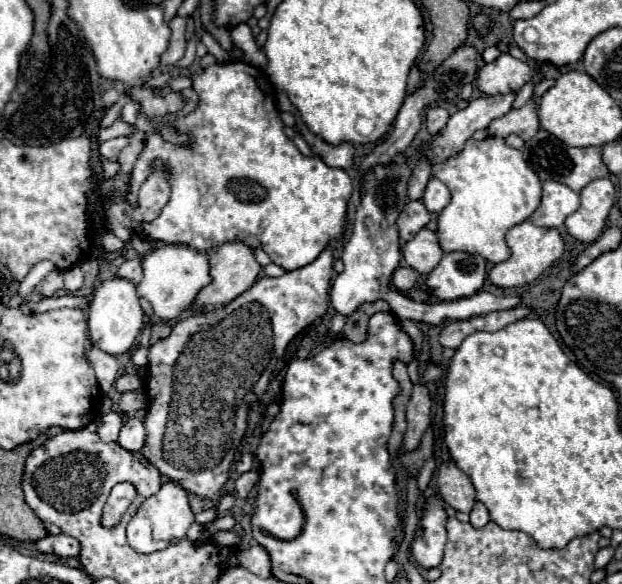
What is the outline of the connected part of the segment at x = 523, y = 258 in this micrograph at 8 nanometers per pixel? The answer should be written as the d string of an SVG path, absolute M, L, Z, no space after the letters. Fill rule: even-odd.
M530 220L516 224L506 234L506 242L512 250L512 256L506 262L496 264L488 274L490 280L500 288L514 288L514 286L532 284L542 272L546 272L564 254L564 246L566 246L562 234L556 228L540 228L540 226L532 224Z

